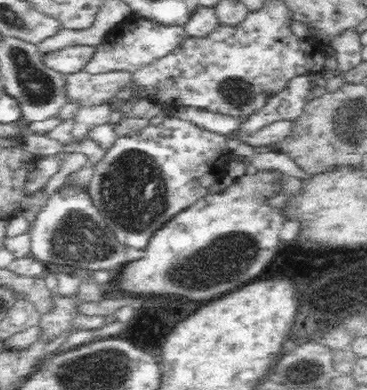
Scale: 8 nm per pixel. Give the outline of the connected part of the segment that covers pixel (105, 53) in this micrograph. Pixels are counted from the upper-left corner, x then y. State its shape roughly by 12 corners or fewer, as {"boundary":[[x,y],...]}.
{"boundary":[[135,16],[119,22],[85,66],[139,68],[188,38],[183,26]]}

